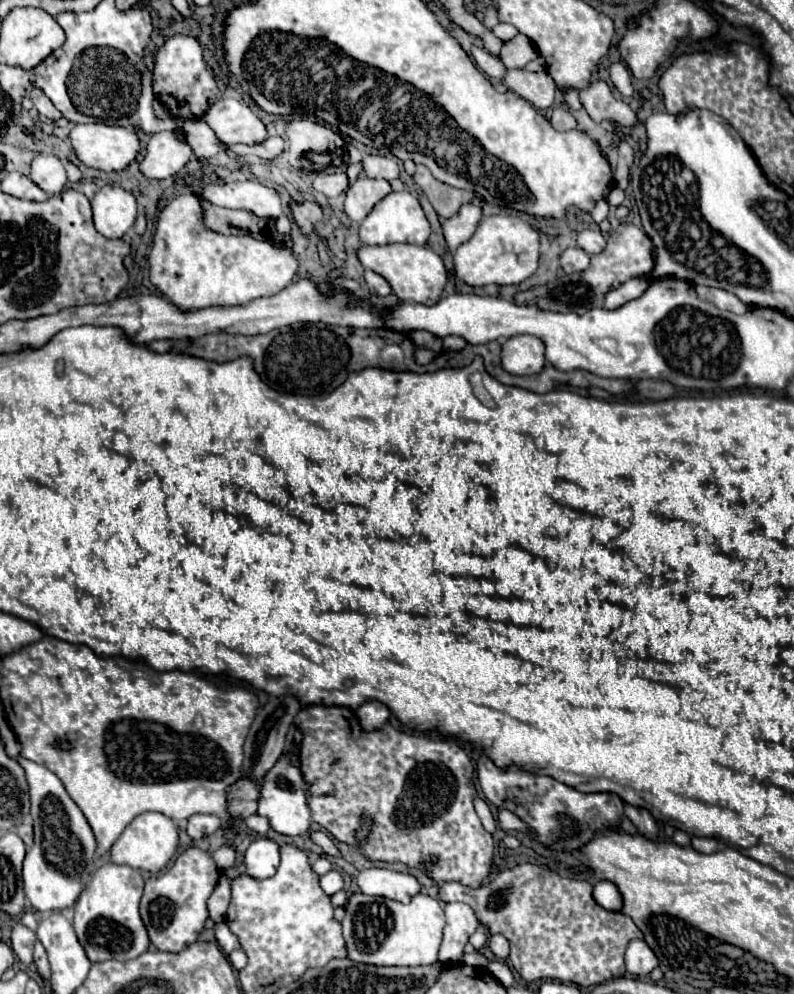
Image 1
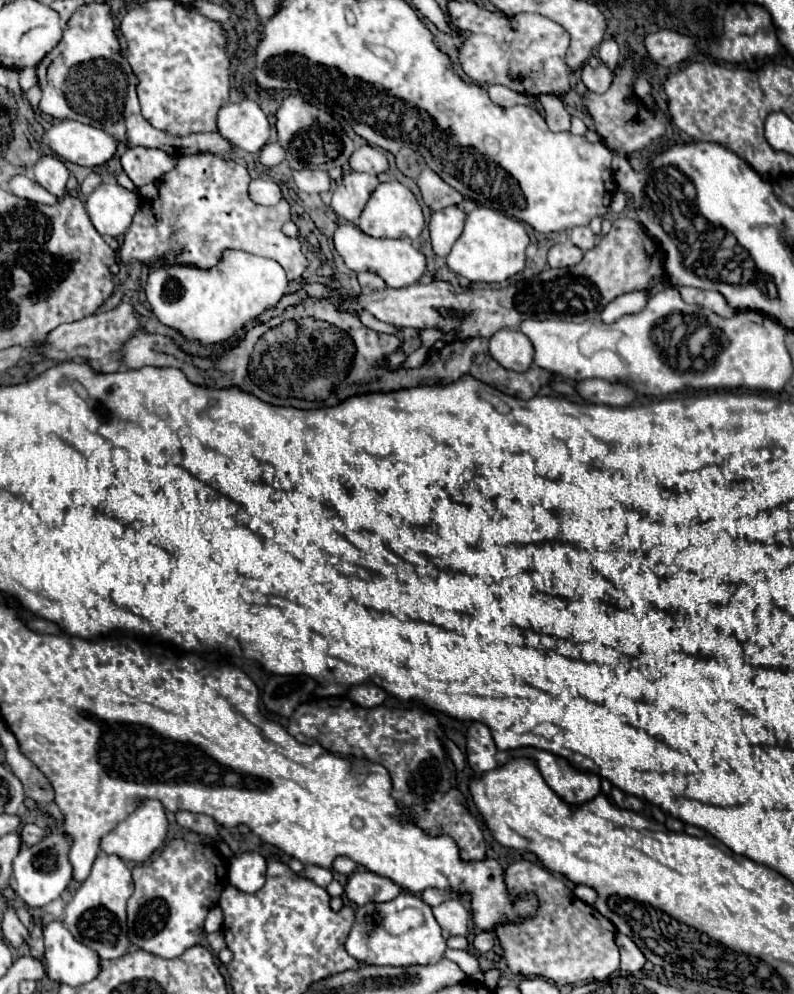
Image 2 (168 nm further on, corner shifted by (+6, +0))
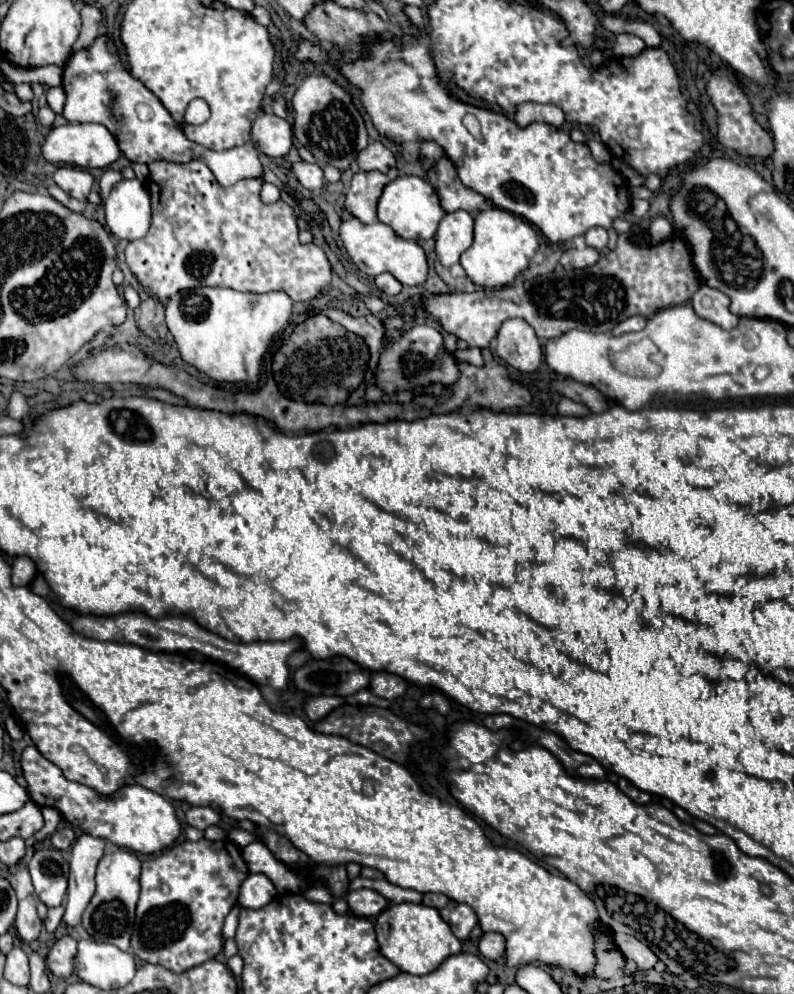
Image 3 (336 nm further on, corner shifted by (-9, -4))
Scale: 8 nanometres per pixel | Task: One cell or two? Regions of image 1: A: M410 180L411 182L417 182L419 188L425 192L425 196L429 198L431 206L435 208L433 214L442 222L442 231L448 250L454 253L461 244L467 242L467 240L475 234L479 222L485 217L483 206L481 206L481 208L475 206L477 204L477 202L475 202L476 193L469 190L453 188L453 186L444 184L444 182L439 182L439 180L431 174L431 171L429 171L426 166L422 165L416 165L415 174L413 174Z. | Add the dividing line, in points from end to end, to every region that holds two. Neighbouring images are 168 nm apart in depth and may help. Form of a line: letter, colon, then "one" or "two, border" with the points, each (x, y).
A: two, border (474, 202), (465, 203), (453, 215), (442, 222)

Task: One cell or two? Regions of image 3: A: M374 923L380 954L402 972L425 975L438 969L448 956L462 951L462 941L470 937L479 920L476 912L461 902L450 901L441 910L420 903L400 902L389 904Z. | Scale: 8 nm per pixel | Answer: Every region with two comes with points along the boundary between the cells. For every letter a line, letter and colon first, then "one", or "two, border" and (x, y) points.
A: two, border (439, 910), (439, 916), (461, 941)

